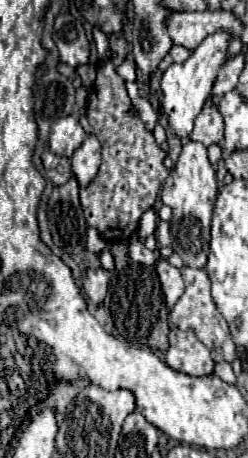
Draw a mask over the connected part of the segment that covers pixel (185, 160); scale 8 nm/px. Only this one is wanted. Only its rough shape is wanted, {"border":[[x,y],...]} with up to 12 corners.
{"border":[[182,147],[162,185],[172,249],[206,267],[216,171],[206,147]]}

